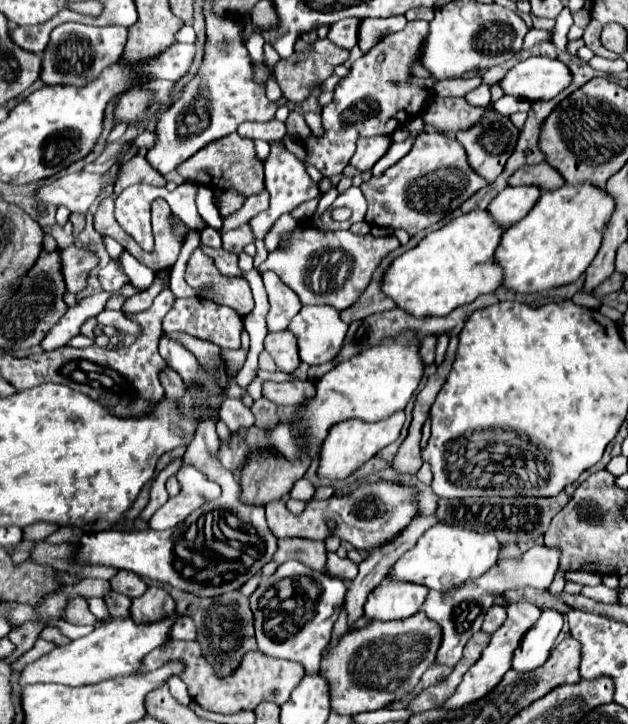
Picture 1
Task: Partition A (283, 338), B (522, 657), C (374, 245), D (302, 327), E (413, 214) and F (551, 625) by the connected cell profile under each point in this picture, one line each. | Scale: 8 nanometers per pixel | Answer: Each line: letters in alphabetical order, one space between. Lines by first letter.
A
B F
C
D
E

